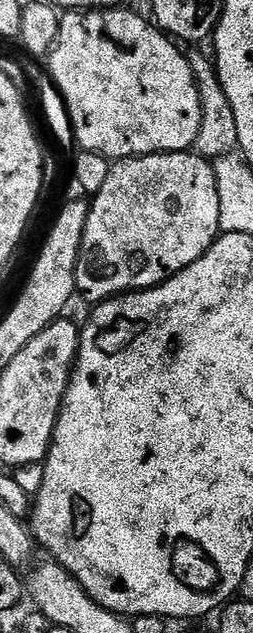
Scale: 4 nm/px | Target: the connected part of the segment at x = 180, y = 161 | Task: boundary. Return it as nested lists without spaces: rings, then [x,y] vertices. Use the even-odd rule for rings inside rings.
[[[180,152],[178,154],[145,154],[133,158],[125,158],[116,161],[111,167],[109,176],[101,188],[89,202],[87,211],[87,223],[83,229],[83,243],[79,245],[79,260],[76,262],[76,287],[84,297],[92,303],[98,304],[104,300],[110,300],[116,296],[122,296],[128,292],[149,290],[153,286],[161,286],[167,279],[175,274],[180,274],[185,268],[189,268],[200,258],[209,247],[220,237],[219,213],[221,205],[218,204],[218,182],[214,176],[214,168],[210,161],[198,158],[195,152]]]

